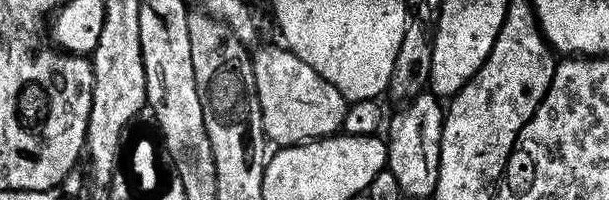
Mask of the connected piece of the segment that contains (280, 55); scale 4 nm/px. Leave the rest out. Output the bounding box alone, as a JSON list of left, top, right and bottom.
[253,46,350,147]

